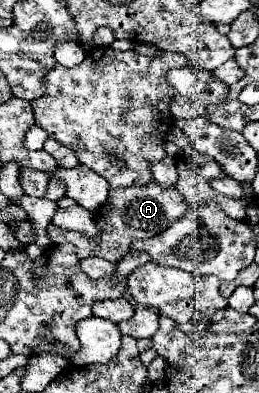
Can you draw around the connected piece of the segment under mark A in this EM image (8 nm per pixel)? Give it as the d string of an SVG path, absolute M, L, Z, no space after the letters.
M151 181L151 185L143 185L143 187L115 189L115 191L111 189L111 197L107 199L107 205L103 205L103 209L95 211L95 221L101 231L101 245L91 245L91 241L87 241L87 237L83 237L81 233L65 231L55 225L49 225L49 239L55 245L65 245L65 243L75 245L79 259L97 255L97 257L103 257L105 261L117 263L127 253L127 247L133 241L147 239L147 237L161 233L163 229L173 225L185 213L187 213L187 205L185 205L183 197L179 197L177 189L159 189L159 185L153 185L153 181Z

